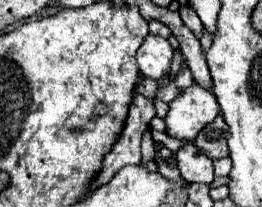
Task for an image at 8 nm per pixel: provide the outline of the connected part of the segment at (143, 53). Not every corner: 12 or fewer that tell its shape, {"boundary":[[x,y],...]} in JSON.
{"boundary":[[148,34],[136,60],[144,77],[161,80],[168,74],[172,46]]}

